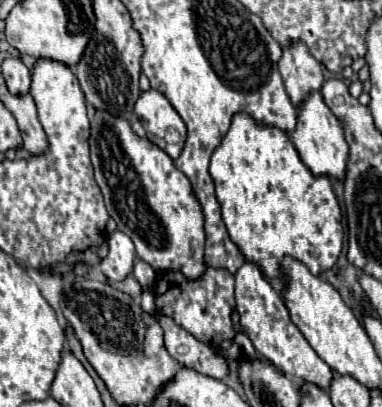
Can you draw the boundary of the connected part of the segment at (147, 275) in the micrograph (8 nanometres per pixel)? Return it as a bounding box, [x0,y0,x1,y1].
[133,259,157,291]

